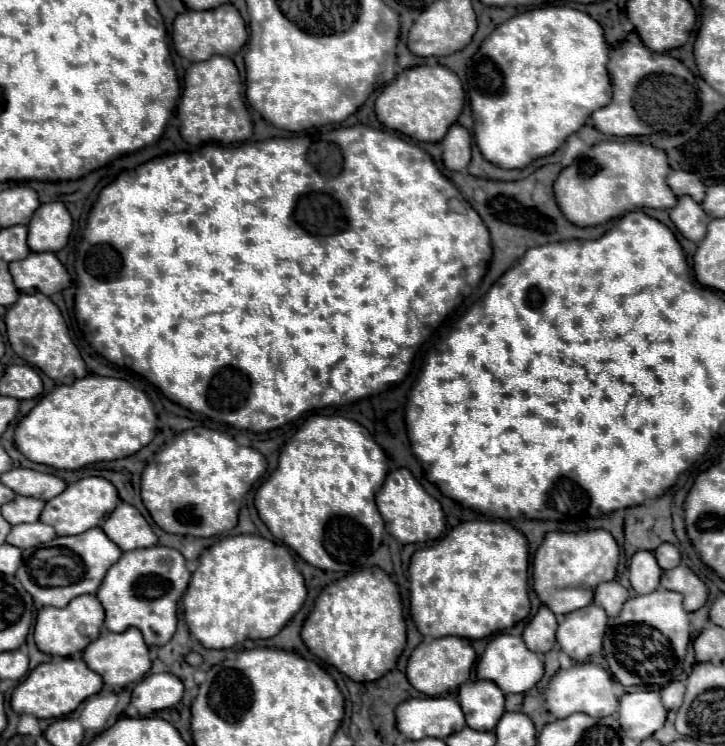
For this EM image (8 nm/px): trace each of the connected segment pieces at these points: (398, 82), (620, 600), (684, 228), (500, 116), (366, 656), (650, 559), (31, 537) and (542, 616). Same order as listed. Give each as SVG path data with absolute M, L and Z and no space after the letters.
M423 64L403 70L387 84L375 102L375 112L379 122L391 130L399 130L419 142L441 142L447 130L457 122L463 102L465 92L455 72L441 64Z
M613 580L613 582L599 584L595 588L593 604L599 604L607 612L607 616L619 616L619 608L623 608L627 598L629 598L627 588L623 588L617 580Z
M681 196L679 204L669 212L673 224L677 226L677 230L693 242L701 242L705 232L707 232L707 224L709 224L709 216L703 212L701 204L697 204L695 200L691 200L691 196Z
M547 6L547 8L537 8L537 10L529 10L523 12L519 16L513 16L511 20L503 22L501 26L497 26L481 44L479 52L473 56L471 64L469 64L469 76L467 76L467 86L469 86L469 102L471 102L471 112L473 112L473 120L475 120L475 142L481 150L481 154L485 156L485 160L501 166L501 168L523 168L529 162L533 162L535 158L543 158L547 154L553 154L565 140L569 134L577 132L585 120L591 116L591 112L603 108L603 104L611 102L611 80L607 74L607 60L609 60L609 44L605 42L603 36L603 28L599 26L599 22L595 22L589 14L579 12L571 6Z
M373 566L325 586L303 624L301 638L319 660L335 666L351 680L371 682L381 678L397 666L407 642L403 606L395 582L385 570Z
M639 550L633 554L631 564L629 564L629 580L631 580L631 586L637 594L653 592L659 586L661 572L663 570L659 568L653 552Z
M33 522L33 524L17 524L11 528L7 542L25 550L25 548L39 548L43 544L47 544L47 540L53 540L55 528L51 528L49 524L43 522Z
M541 606L539 612L527 622L523 630L523 640L527 648L539 654L549 652L555 646L555 628L557 628L555 614L547 606Z

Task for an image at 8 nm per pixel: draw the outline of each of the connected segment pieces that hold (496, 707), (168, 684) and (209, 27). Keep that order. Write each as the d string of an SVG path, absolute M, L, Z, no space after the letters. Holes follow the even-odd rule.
M475 680L459 688L459 704L469 728L493 730L505 712L505 694L491 680Z
M149 674L135 688L131 696L131 704L139 710L141 716L151 712L175 706L183 696L183 682L169 674Z
M223 4L219 8L203 10L203 12L187 10L179 14L173 22L173 46L177 54L187 58L189 62L203 62L215 54L233 56L243 48L245 42L247 42L247 28L233 4ZM175 26L177 26L177 42L175 42Z

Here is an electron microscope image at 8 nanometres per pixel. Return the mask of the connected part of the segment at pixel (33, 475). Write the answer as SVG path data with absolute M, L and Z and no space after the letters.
M11 468L1 476L1 482L7 484L15 494L33 496L45 502L55 498L67 488L67 484L61 478L37 470L27 470L27 468Z

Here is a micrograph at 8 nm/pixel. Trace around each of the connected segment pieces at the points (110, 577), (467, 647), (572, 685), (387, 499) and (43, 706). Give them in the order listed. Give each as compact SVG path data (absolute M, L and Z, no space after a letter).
M151 546L135 552L123 552L109 568L97 598L105 608L105 626L111 632L125 632L135 626L141 630L147 646L163 646L177 628L177 602L189 584L185 558L175 548Z
M445 636L437 640L427 640L427 642L421 642L413 650L409 664L407 664L407 680L415 690L427 696L445 696L449 692L455 692L463 682L469 680L475 658L477 658L475 650L471 642L465 638Z
M593 662L573 664L569 670L559 670L547 686L545 702L547 710L557 718L567 718L575 712L585 712L593 718L603 718L613 714L619 706L619 700L613 694L613 678L599 664Z
M399 468L387 474L383 488L377 494L377 508L385 520L387 532L395 536L401 544L413 544L413 542L433 542L441 538L445 530L445 516L441 504L425 492L425 488L413 478L413 474L407 468Z
M61 658L39 664L29 676L13 690L11 706L17 714L31 714L35 718L59 718L71 714L85 698L99 694L103 680L97 672L91 672L81 658Z

